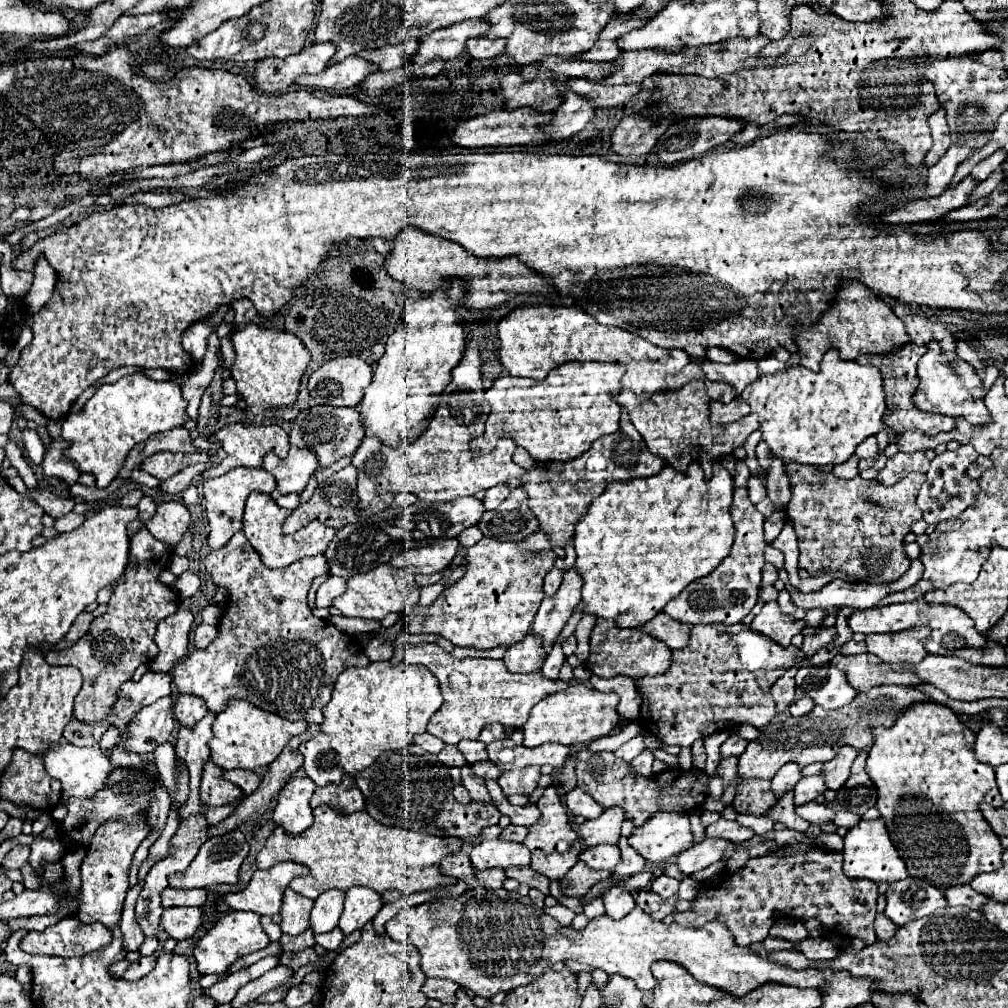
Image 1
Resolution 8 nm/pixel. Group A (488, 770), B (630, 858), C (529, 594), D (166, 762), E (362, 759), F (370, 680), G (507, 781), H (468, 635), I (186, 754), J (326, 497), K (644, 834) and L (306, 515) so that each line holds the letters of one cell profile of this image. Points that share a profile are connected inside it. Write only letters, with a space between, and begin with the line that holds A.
A
B
C H
D
E F
G
I
J L
K

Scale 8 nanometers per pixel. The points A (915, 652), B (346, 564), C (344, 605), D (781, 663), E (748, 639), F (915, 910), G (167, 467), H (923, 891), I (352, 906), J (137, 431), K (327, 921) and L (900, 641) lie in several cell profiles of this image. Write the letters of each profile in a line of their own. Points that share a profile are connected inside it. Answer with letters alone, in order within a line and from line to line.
A L
B
C
D E
F H
G
I
J
K

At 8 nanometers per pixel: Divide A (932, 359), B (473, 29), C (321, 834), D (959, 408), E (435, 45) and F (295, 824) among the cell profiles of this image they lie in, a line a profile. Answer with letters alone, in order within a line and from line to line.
A D
B E
C
F

